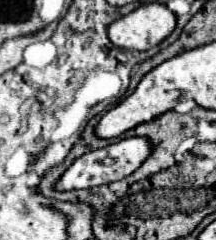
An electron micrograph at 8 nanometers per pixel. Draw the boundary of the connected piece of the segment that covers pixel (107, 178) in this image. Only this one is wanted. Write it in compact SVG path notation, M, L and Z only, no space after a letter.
M128 137L128 139L122 139L118 143L106 145L102 149L90 151L74 161L74 165L62 175L62 179L58 181L56 187L60 191L72 191L72 189L88 189L88 187L120 181L120 179L132 175L152 155L154 149L156 147L152 145L152 141L148 137Z

